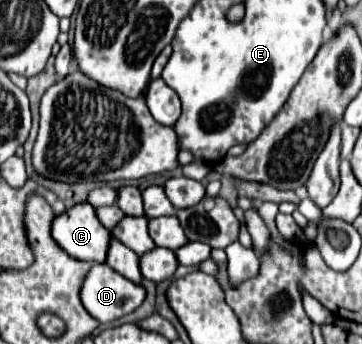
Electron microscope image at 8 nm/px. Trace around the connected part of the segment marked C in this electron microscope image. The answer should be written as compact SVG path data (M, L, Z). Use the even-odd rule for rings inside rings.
M74 205L52 219L52 239L74 259L104 263L110 243L110 231L100 225L94 207Z

